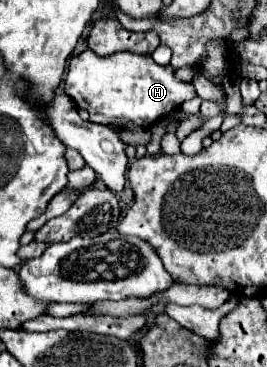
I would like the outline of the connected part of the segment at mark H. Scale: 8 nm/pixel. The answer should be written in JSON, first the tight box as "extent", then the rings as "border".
{"extent":[65,49,195,127],"border":[[[87,49],[71,59],[69,73],[65,77],[65,93],[79,109],[85,109],[95,123],[111,125],[119,123],[119,119],[127,119],[127,123],[151,127],[155,121],[177,111],[185,101],[193,99],[195,87],[193,83],[177,79],[171,65],[161,67],[149,55],[113,53],[101,57]]]}

